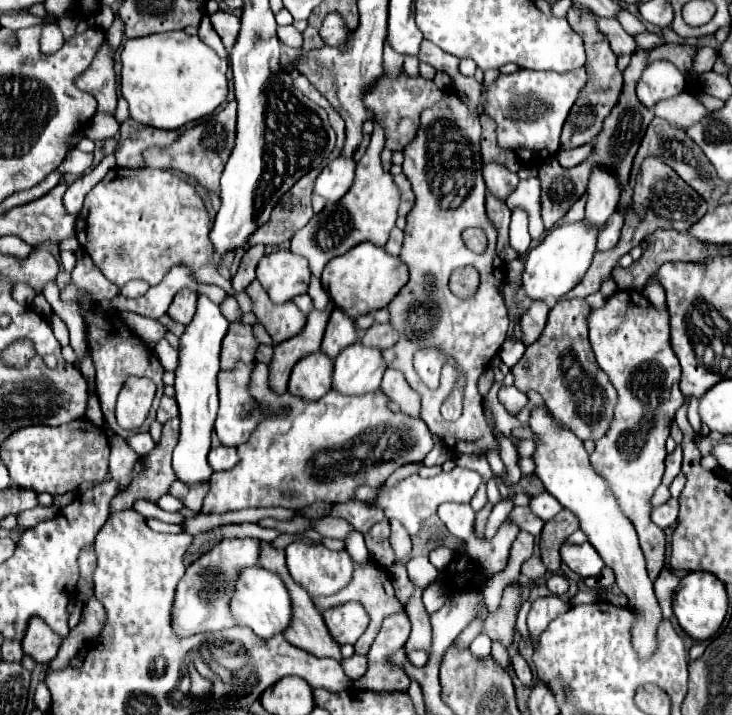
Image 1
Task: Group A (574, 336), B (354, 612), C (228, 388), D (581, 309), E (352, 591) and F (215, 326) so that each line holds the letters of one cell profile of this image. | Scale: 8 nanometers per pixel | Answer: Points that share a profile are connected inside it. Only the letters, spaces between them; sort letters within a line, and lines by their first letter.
A D
B
C
E
F

